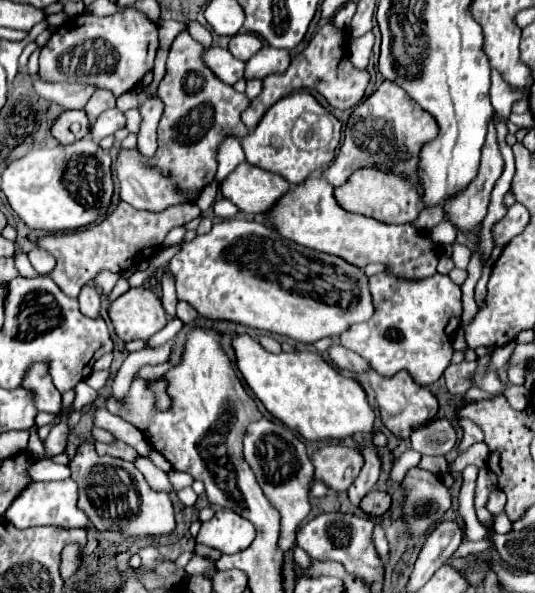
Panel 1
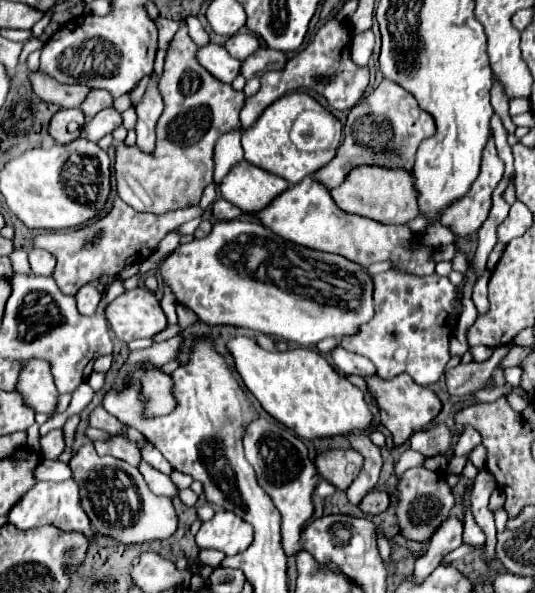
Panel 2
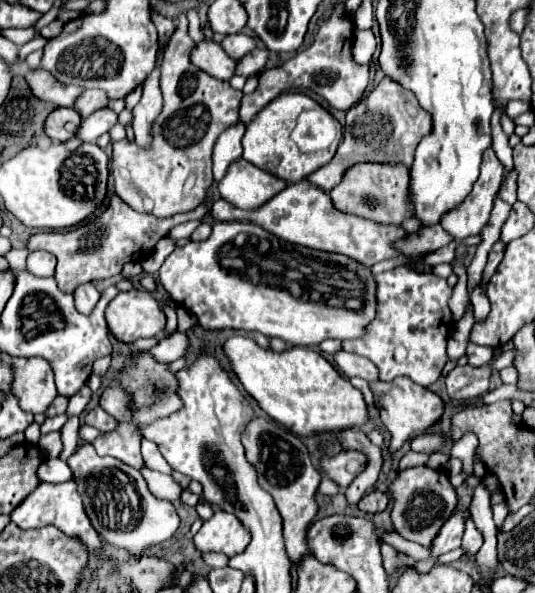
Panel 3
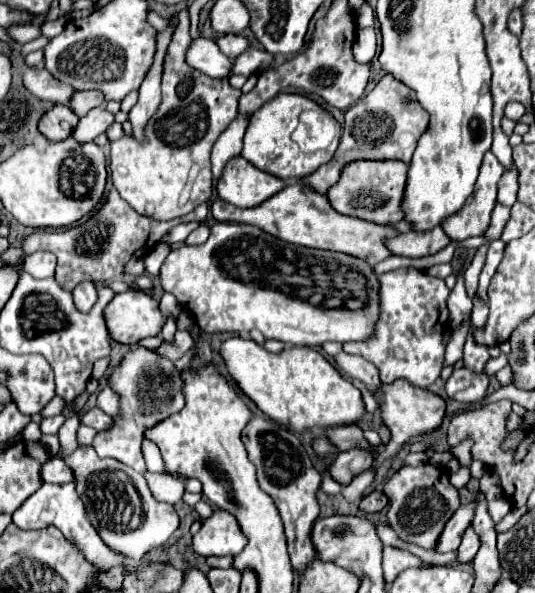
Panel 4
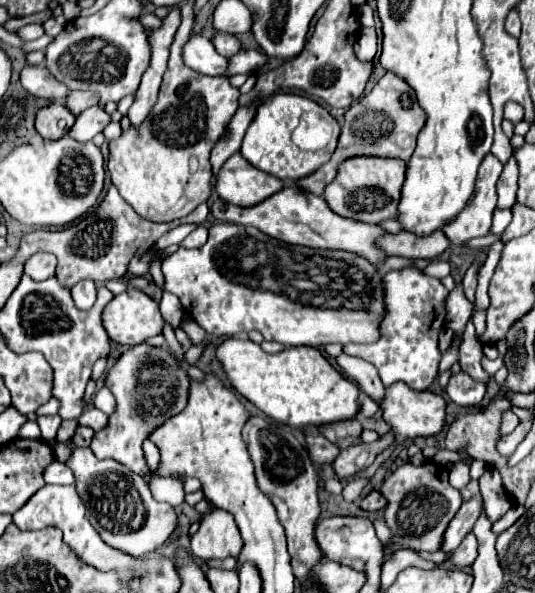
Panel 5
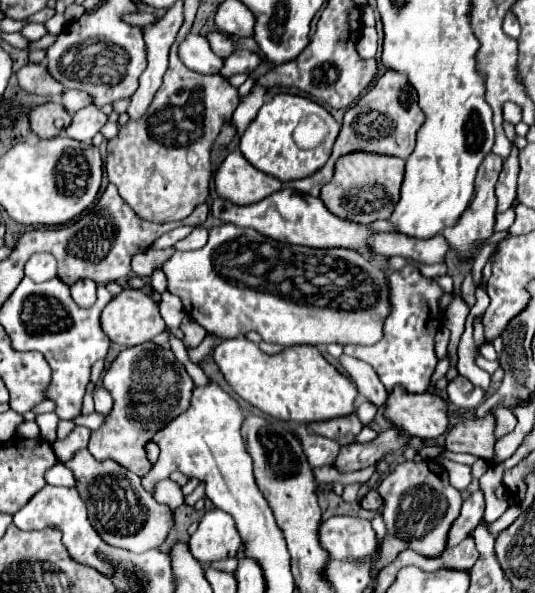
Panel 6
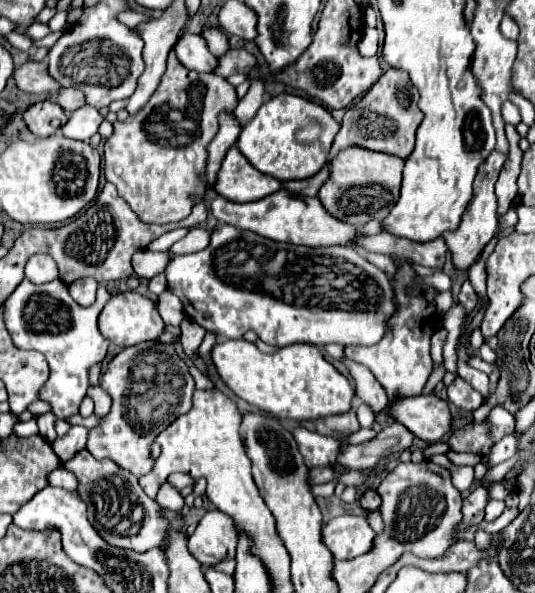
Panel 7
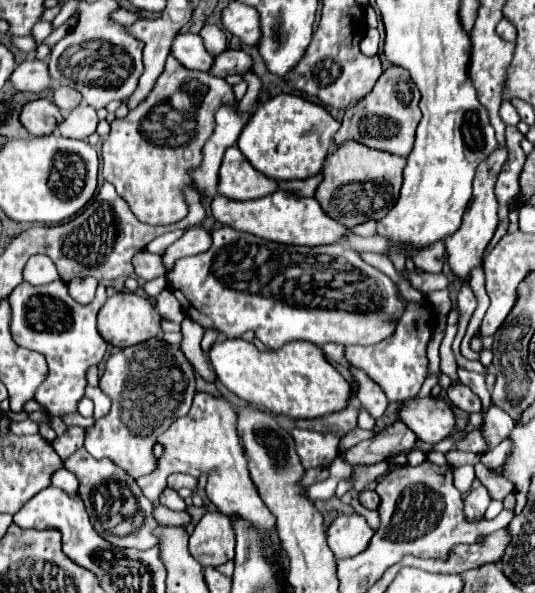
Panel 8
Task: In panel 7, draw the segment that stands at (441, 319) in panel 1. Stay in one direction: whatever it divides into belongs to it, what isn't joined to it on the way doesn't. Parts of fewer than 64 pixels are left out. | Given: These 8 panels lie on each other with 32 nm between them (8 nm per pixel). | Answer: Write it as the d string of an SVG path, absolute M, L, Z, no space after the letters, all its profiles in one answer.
M404 264L404 268L400 268L396 272L394 288L396 288L398 310L388 320L390 332L374 346L346 346L344 348L346 358L356 360L358 364L364 364L376 376L376 380L382 384L382 388L390 396L390 400L420 394L430 372L432 372L430 336L434 334L434 320L430 314L436 314L436 310L434 310L430 300L434 298L434 290L430 290L430 292L424 290L422 296L410 298L410 296L406 296L404 286L414 288L414 270L408 264Z

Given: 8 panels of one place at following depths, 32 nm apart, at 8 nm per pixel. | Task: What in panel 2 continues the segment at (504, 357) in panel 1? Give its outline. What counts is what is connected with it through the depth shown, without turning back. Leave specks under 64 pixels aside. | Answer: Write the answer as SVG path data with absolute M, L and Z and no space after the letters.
M498 347L493 351L489 360L480 364L458 364L446 372L446 386L450 396L472 396L480 388L488 386L492 370L497 368L500 360L508 354L510 348Z

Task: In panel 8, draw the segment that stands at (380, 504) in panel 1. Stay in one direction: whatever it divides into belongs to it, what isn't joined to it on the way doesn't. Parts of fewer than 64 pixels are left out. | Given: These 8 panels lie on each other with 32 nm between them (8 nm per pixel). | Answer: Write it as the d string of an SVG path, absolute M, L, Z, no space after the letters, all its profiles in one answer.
M366 488L366 490L360 492L360 504L362 504L364 508L368 508L368 510L376 510L378 504L380 504L380 498L378 498L378 494L376 494L374 490Z

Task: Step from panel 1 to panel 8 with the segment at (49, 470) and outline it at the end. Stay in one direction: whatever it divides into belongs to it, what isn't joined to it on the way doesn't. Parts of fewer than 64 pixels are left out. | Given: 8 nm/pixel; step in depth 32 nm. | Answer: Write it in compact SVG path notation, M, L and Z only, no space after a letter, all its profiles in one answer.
M62 468L60 472L56 472L56 474L52 476L52 486L68 492L70 496L76 496L76 494L78 494L78 480L76 480L76 476L74 476L72 472L68 472L66 468Z

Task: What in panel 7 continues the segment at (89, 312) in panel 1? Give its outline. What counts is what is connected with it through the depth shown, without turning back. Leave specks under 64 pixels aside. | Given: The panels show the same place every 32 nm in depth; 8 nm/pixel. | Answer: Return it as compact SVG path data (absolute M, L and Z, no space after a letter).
M84 278L84 280L74 280L68 288L70 288L70 296L80 304L80 306L90 306L96 298L96 286L98 282L92 278Z

